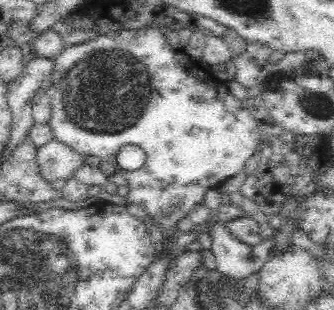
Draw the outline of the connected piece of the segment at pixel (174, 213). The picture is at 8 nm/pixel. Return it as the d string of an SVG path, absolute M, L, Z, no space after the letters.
M144 27L139 30L112 31L100 35L91 41L63 49L54 60L54 69L49 76L51 87L46 90L52 104L52 115L48 124L53 131L55 140L71 147L71 149L82 154L84 157L97 156L97 158L109 162L109 164L112 164L116 168L118 166L117 152L123 147L127 145L139 146L143 150L146 154L146 159L145 164L139 170L127 172L117 168L118 173L124 176L126 186L129 188L128 197L124 202L129 205L137 204L137 206L141 206L152 220L156 220L160 226L164 226L162 232L167 240L169 238L177 239L178 234L176 233L180 233L180 230L176 226L177 222L181 218L185 218L187 212L197 205L197 202L203 202L203 196L205 196L207 190L211 190L211 188L217 189L227 179L240 174L243 168L245 168L245 162L254 154L260 154L262 151L261 143L263 141L259 127L257 127L257 120L254 119L251 112L253 102L246 102L234 97L227 89L227 83L217 81L207 66L198 63L196 60L189 58L189 56L185 56L185 54L183 50L173 50L167 43L167 40L165 40L164 35L159 30L153 30L153 28Z

